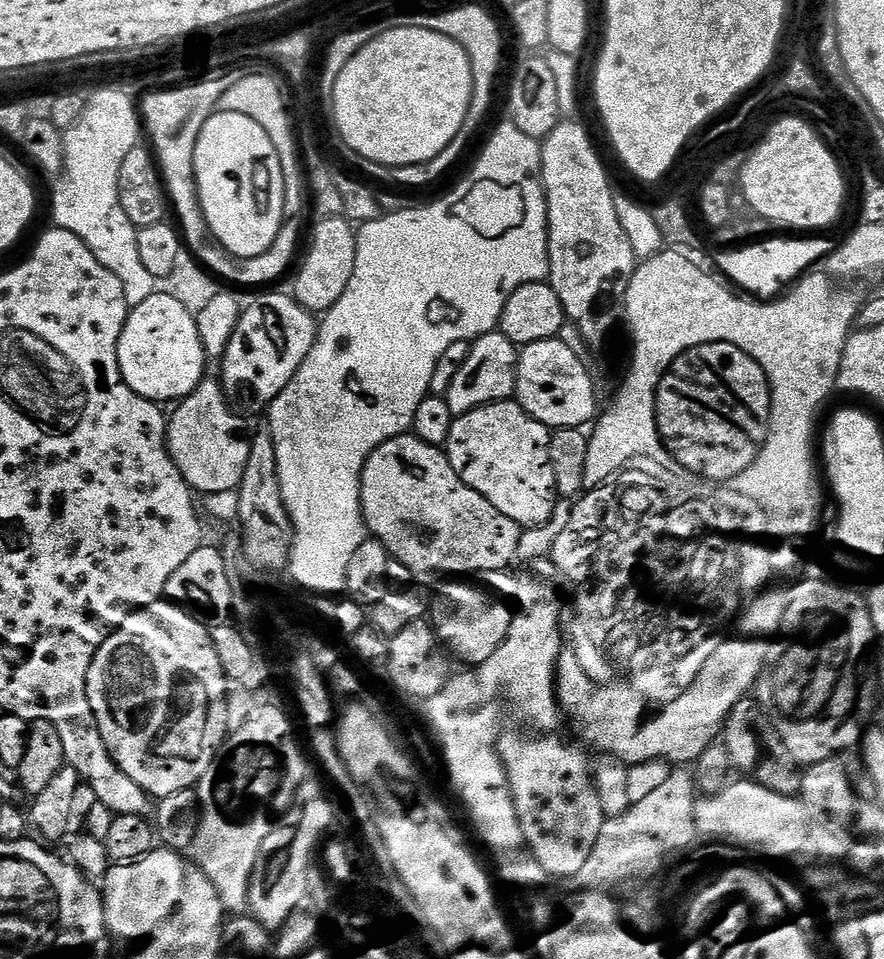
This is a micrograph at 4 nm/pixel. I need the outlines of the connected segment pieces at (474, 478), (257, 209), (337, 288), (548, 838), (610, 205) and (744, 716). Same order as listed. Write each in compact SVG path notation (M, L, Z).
M515 399L500 400L455 417L450 426L446 455L454 474L466 482L490 506L502 510L521 529L539 528L554 514L558 499L554 466L551 465L552 432Z
M223 110L213 112L212 117L205 122L203 130L200 131L200 137L196 143L194 170L196 171L196 192L200 195L200 205L204 211L204 217L208 223L208 231L212 239L224 249L229 257L234 256L232 258L237 261L258 258L259 255L266 254L271 246L274 245L275 239L278 238L279 230L285 221L284 189L286 187L286 177L282 170L282 162L278 158L278 150L274 150L274 142L270 142L266 130L262 130L262 126L258 126L258 122L254 122L254 118L246 118L246 114L225 112Z
M339 216L321 219L320 225L312 232L308 253L300 264L294 295L297 302L313 314L323 314L334 307L338 298L342 298L342 290L350 286L350 274L354 274L357 229L351 228L345 220Z
M505 731L498 745L500 760L508 772L524 844L532 847L531 859L540 863L545 877L557 876L568 882L586 866L606 817L598 798L593 765L588 765L589 753L559 740L556 734L532 735L536 736Z
M561 122L550 135L544 137L540 149L540 178L544 182L544 197L548 203L548 279L564 307L565 317L580 327L580 336L593 335L592 300L614 286L628 284L638 259L623 230L615 210L616 196L612 192L606 170L588 136L580 124Z
M745 698L732 707L722 729L722 747L731 767L735 771L737 768L747 779L783 796L796 796L799 793L801 765L788 753L788 748L780 739L780 735L772 729L772 723L768 721L764 709L755 699Z

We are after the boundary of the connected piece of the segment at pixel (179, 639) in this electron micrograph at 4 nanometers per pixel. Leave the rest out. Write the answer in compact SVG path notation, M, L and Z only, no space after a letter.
M171 602L133 610L102 642L86 678L90 710L94 710L102 742L106 742L117 766L153 798L196 788L212 769L230 732L229 691L230 681L222 670L222 662L218 662L209 625Z

